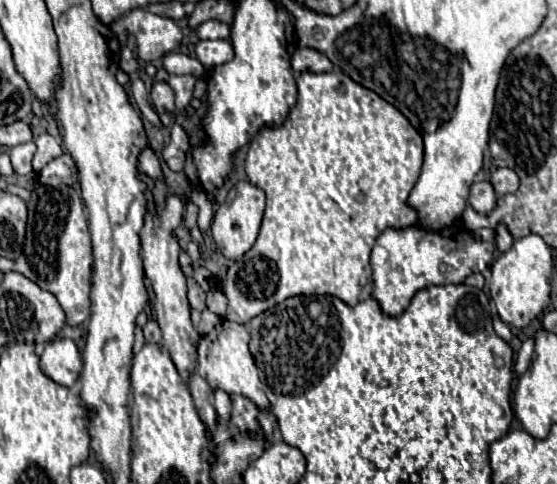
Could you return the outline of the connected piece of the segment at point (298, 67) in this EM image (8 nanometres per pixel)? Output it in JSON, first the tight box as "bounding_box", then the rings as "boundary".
{"bounding_box":[291,47,333,73],"boundary":[[[305,47],[298,48],[292,55],[291,67],[296,72],[313,71],[313,73],[323,73],[323,71],[331,71],[333,63],[327,59],[325,53]]]}

